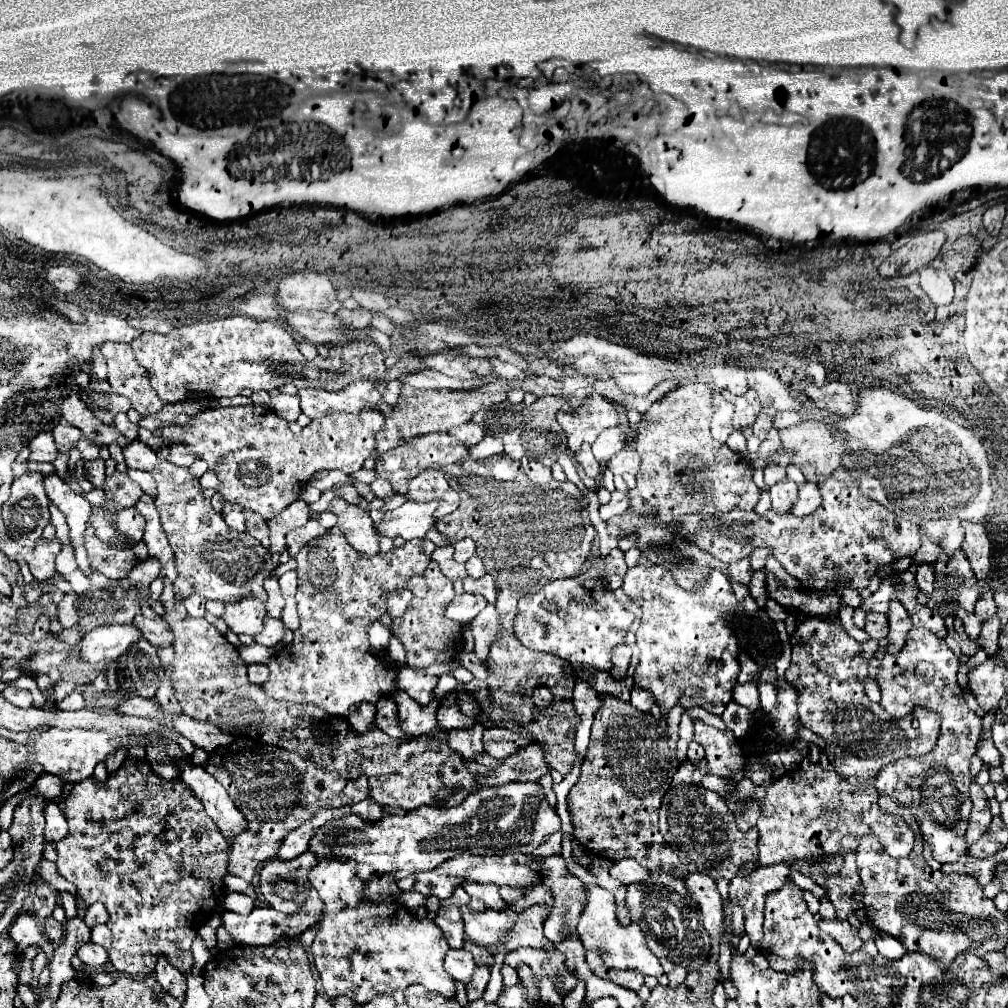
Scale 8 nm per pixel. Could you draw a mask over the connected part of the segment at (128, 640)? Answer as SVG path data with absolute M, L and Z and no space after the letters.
M133 624L99 626L81 638L79 656L85 664L103 666L123 656L133 642L141 638L141 632Z

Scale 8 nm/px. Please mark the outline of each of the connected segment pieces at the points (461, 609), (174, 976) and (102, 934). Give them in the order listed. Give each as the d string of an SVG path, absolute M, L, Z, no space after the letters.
M457 594L451 604L447 606L445 614L449 614L451 620L455 622L461 622L461 624L467 624L471 622L483 608L485 608L487 600L481 596L481 594Z
M159 956L157 966L155 966L155 978L157 982L175 998L183 998L185 992L185 982L181 978L181 972L169 964L169 960L165 956Z
M95 926L91 928L91 942L103 946L103 948L111 948L111 930L107 926Z

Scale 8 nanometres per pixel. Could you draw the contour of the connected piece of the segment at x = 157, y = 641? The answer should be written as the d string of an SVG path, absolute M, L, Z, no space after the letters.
M141 604L141 614L135 616L133 624L143 632L143 638L155 648L173 646L173 632L171 626L151 610L149 604Z

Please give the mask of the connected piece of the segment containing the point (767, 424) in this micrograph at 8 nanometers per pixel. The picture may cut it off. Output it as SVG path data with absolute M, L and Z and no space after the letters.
M759 414L757 420L755 420L755 424L753 424L753 434L755 434L759 440L765 440L771 426L773 426L773 418L771 418L769 414Z

